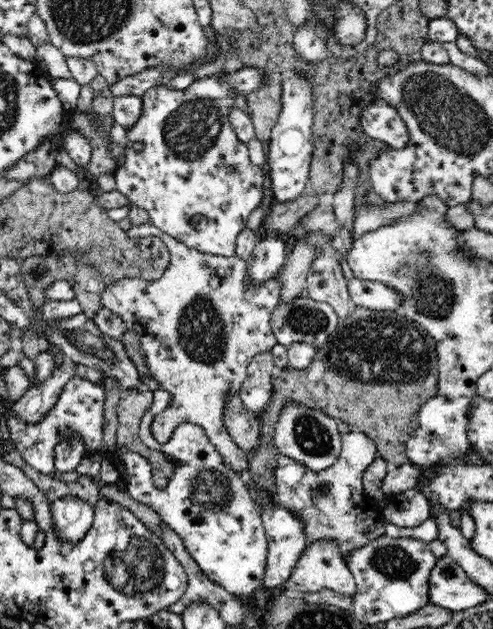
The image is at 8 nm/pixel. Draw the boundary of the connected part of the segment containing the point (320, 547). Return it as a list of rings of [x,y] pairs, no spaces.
[[[319,539],[303,545],[303,552],[300,554],[295,568],[284,582],[285,591],[292,595],[299,595],[301,592],[319,592],[323,588],[328,588],[337,593],[355,596],[356,582],[346,565],[345,559],[343,559],[343,555],[341,555],[337,541]]]

